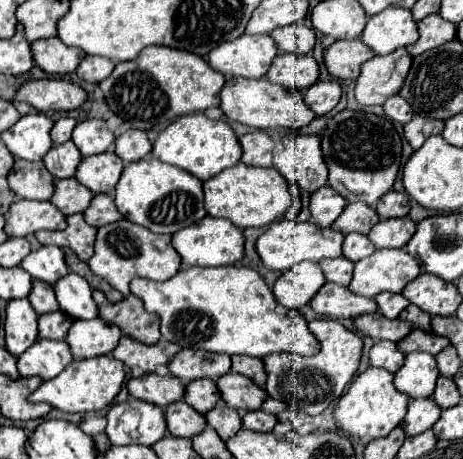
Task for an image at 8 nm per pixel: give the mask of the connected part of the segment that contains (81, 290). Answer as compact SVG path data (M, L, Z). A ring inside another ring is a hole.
M68 273L54 285L56 299L60 303L60 311L72 315L72 319L94 319L98 317L96 303L92 299L92 289L76 273Z

